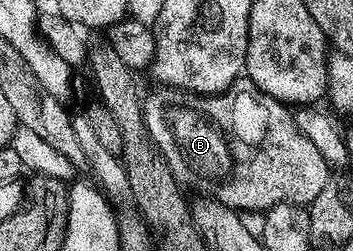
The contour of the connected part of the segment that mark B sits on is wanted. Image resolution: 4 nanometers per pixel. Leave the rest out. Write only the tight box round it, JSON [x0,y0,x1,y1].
[142,78,332,213]

